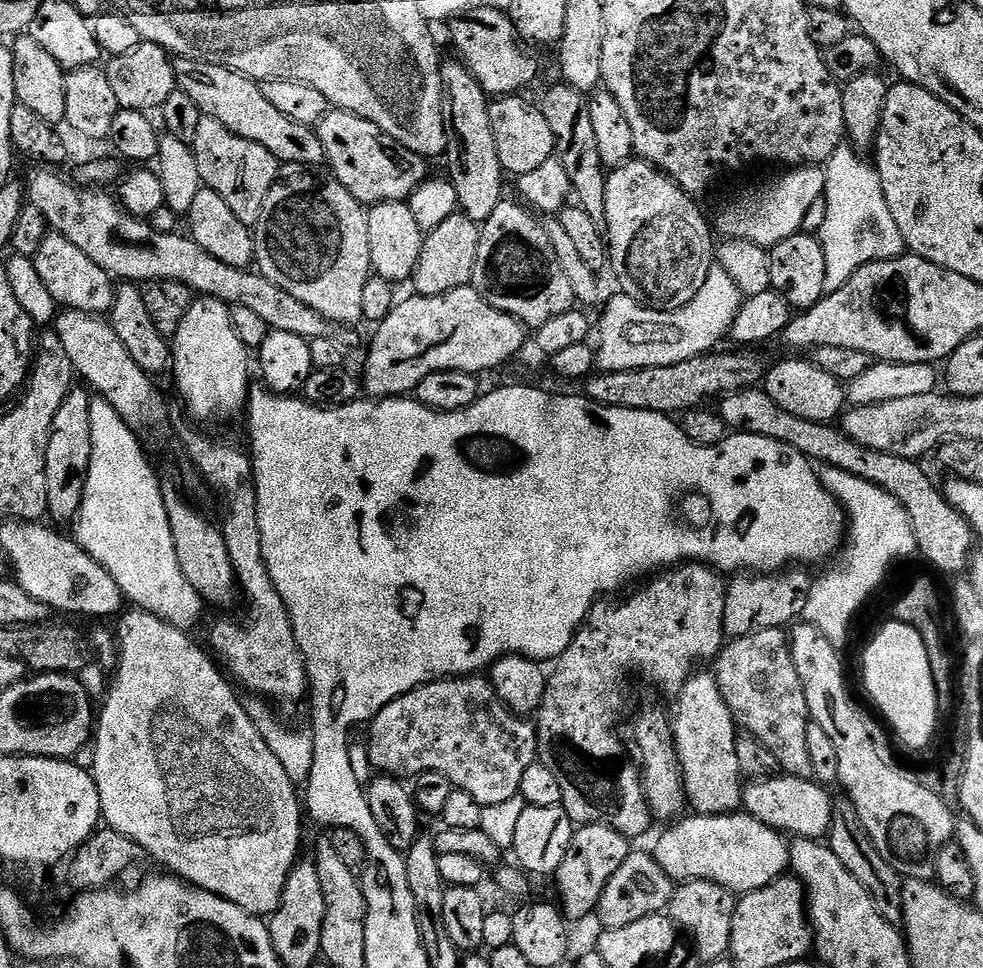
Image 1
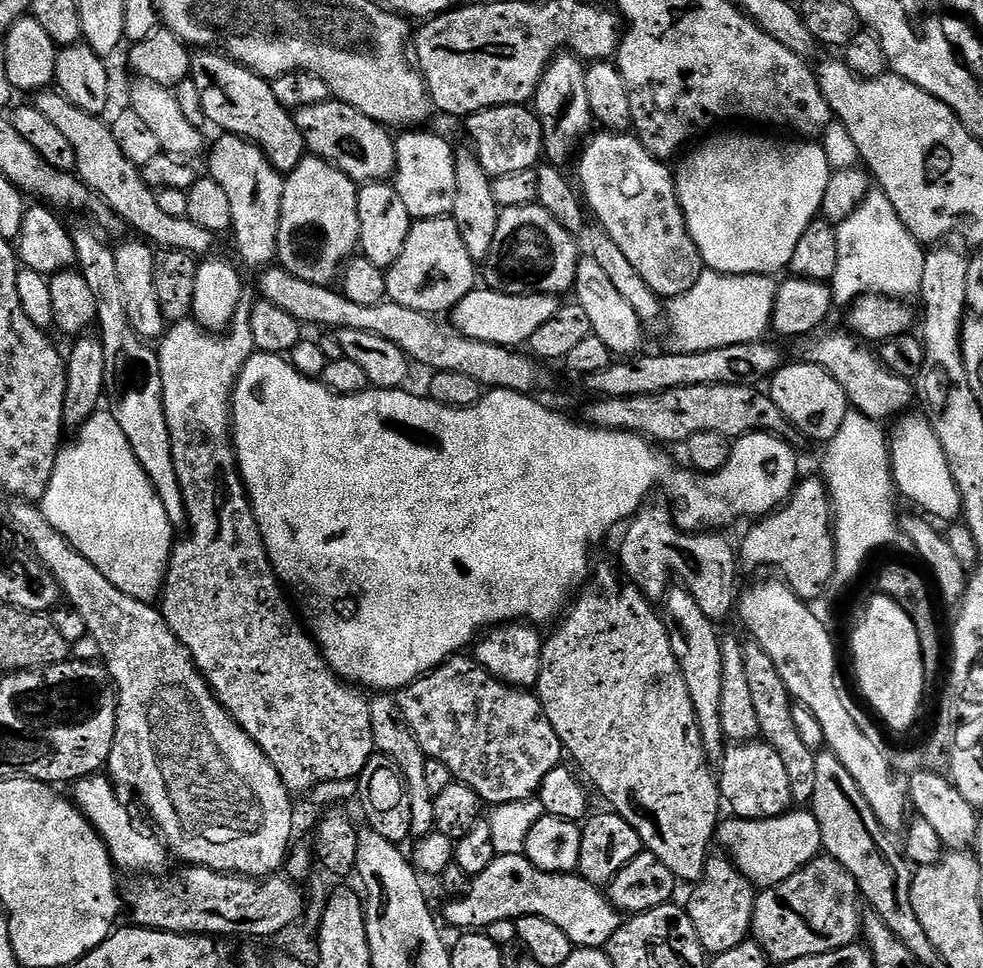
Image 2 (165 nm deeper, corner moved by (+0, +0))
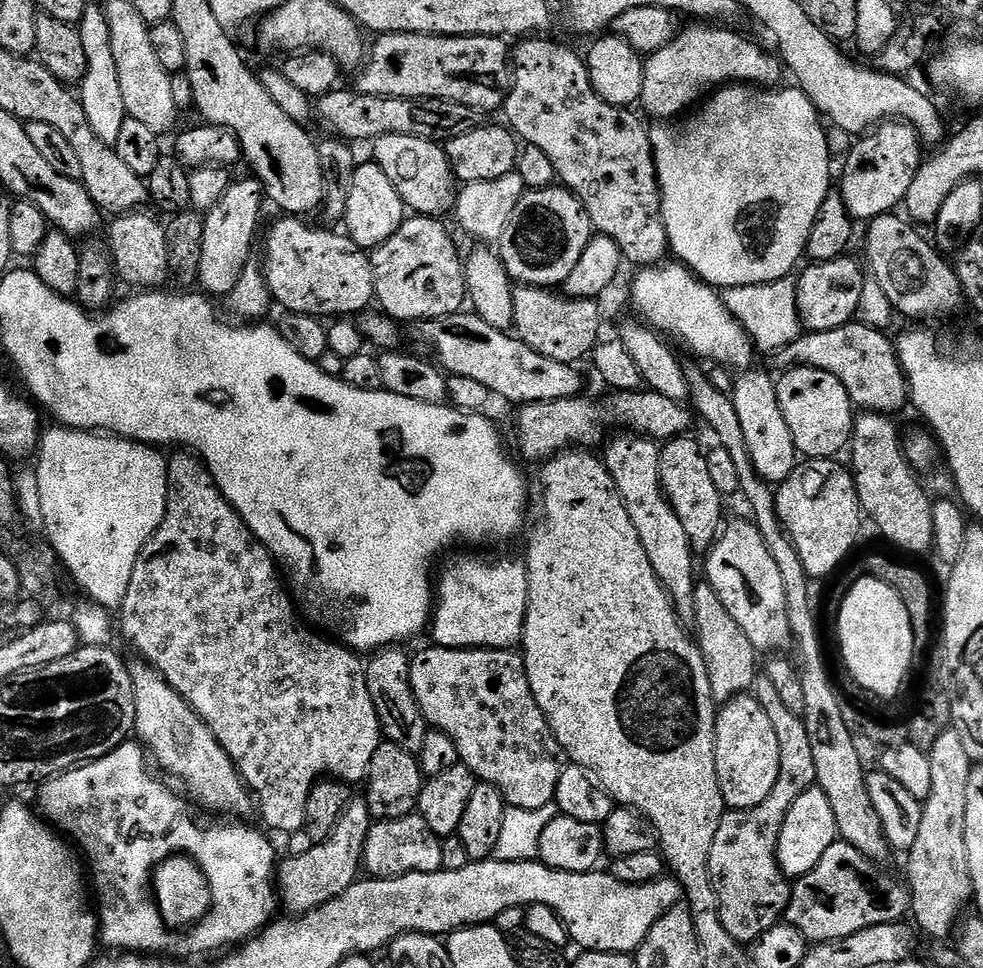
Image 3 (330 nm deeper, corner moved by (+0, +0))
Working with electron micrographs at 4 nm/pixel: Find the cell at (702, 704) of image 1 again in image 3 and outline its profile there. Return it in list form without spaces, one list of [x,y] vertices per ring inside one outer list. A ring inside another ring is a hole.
[[[628,435],[632,436],[620,436],[617,440],[607,441],[603,449],[605,452],[602,452],[603,462],[615,478],[630,518],[646,546],[646,552],[650,554],[654,570],[663,581],[672,603],[676,605],[677,613],[684,618],[691,617],[694,590],[698,583],[697,577],[692,577],[692,571],[696,568],[695,562],[692,561],[694,549],[680,513],[676,511],[664,490],[664,479],[660,476],[661,445],[651,436]]]

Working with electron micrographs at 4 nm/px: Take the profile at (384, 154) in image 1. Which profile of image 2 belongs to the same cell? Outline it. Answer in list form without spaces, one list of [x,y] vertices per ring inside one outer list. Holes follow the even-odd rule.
[[[330,98],[318,106],[295,109],[294,119],[304,139],[305,149],[311,155],[320,156],[326,162],[330,162],[338,170],[346,173],[352,180],[357,182],[384,182],[395,173],[396,141],[393,133],[377,120],[371,120],[366,114],[359,112],[354,106]]]

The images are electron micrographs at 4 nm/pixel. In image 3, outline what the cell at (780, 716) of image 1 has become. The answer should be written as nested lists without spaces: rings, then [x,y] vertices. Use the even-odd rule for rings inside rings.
[[[766,674],[757,675],[754,695],[770,714],[778,734],[780,777],[766,802],[725,811],[712,847],[712,867],[720,890],[722,924],[736,941],[745,946],[785,919],[793,885],[780,866],[780,831],[794,802],[798,802],[806,790],[817,787],[814,746],[810,744],[810,730],[804,725],[803,715],[790,710],[790,706],[782,702],[774,682],[770,682]]]

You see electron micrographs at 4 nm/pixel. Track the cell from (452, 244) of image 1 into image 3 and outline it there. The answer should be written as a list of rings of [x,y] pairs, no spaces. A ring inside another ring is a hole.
[[[412,214],[385,244],[371,253],[376,295],[383,311],[397,321],[423,322],[453,316],[465,307],[468,286],[464,283],[464,260],[456,249],[443,219]]]

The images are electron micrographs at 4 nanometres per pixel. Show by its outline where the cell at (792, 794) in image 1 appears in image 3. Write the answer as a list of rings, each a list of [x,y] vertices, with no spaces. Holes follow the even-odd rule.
[[[755,695],[735,696],[719,709],[716,717],[716,769],[724,802],[729,809],[758,806],[758,802],[770,798],[770,790],[774,790],[780,777],[780,746],[774,722]]]

